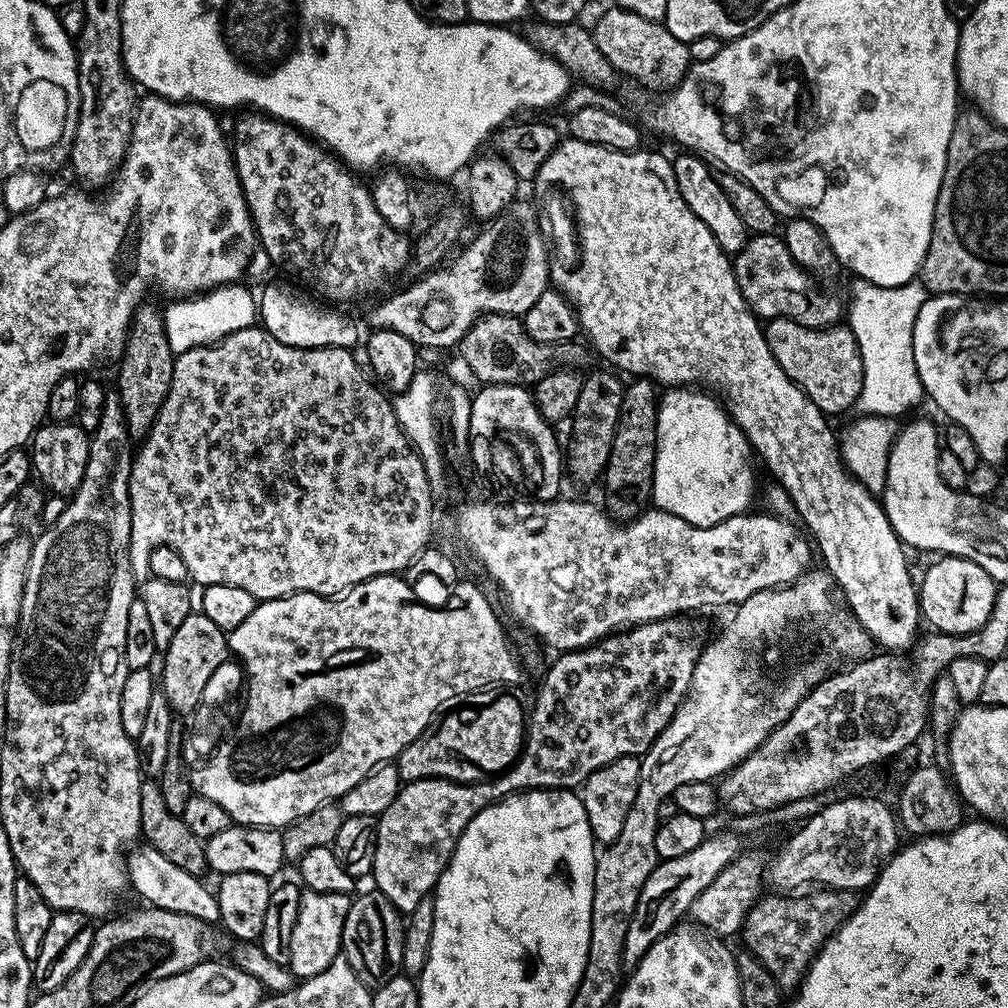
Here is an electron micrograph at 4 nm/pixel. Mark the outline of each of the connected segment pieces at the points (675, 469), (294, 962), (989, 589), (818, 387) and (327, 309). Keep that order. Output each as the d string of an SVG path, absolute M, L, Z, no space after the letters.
M672 386L667 389L668 392L659 397L658 403L658 430L656 431L656 461L654 462L654 482L650 493L650 500L655 507L666 510L670 514L678 514L678 518L686 518L686 522L690 522L694 526L714 526L718 522L722 522L731 516L738 516L749 511L748 503L752 500L752 460L754 461L754 453L748 437L745 436L734 421L728 415L727 408L715 395L709 394L704 390L697 390L692 386Z
M325 892L300 893L298 916L294 921L293 934L290 936L290 956L287 967L297 981L314 978L314 974L322 974L330 962L341 955L342 926L346 922L346 914L350 914L353 897L349 894L326 894Z
M951 554L941 555L924 572L924 577L918 580L918 595L920 597L920 614L925 621L932 623L931 627L937 632L948 632L951 636L965 636L968 632L978 630L986 622L990 610L994 610L994 602L998 599L996 581L974 562L961 556Z
M775 319L763 325L764 337L782 370L825 414L844 412L860 399L862 354L851 328L807 328L793 320Z
M270 282L265 286L262 294L259 293L258 318L266 332L283 345L295 348L347 348L351 350L359 344L358 330L346 315L332 309L335 307L331 305L316 301L313 295L301 287L294 286L286 282Z

